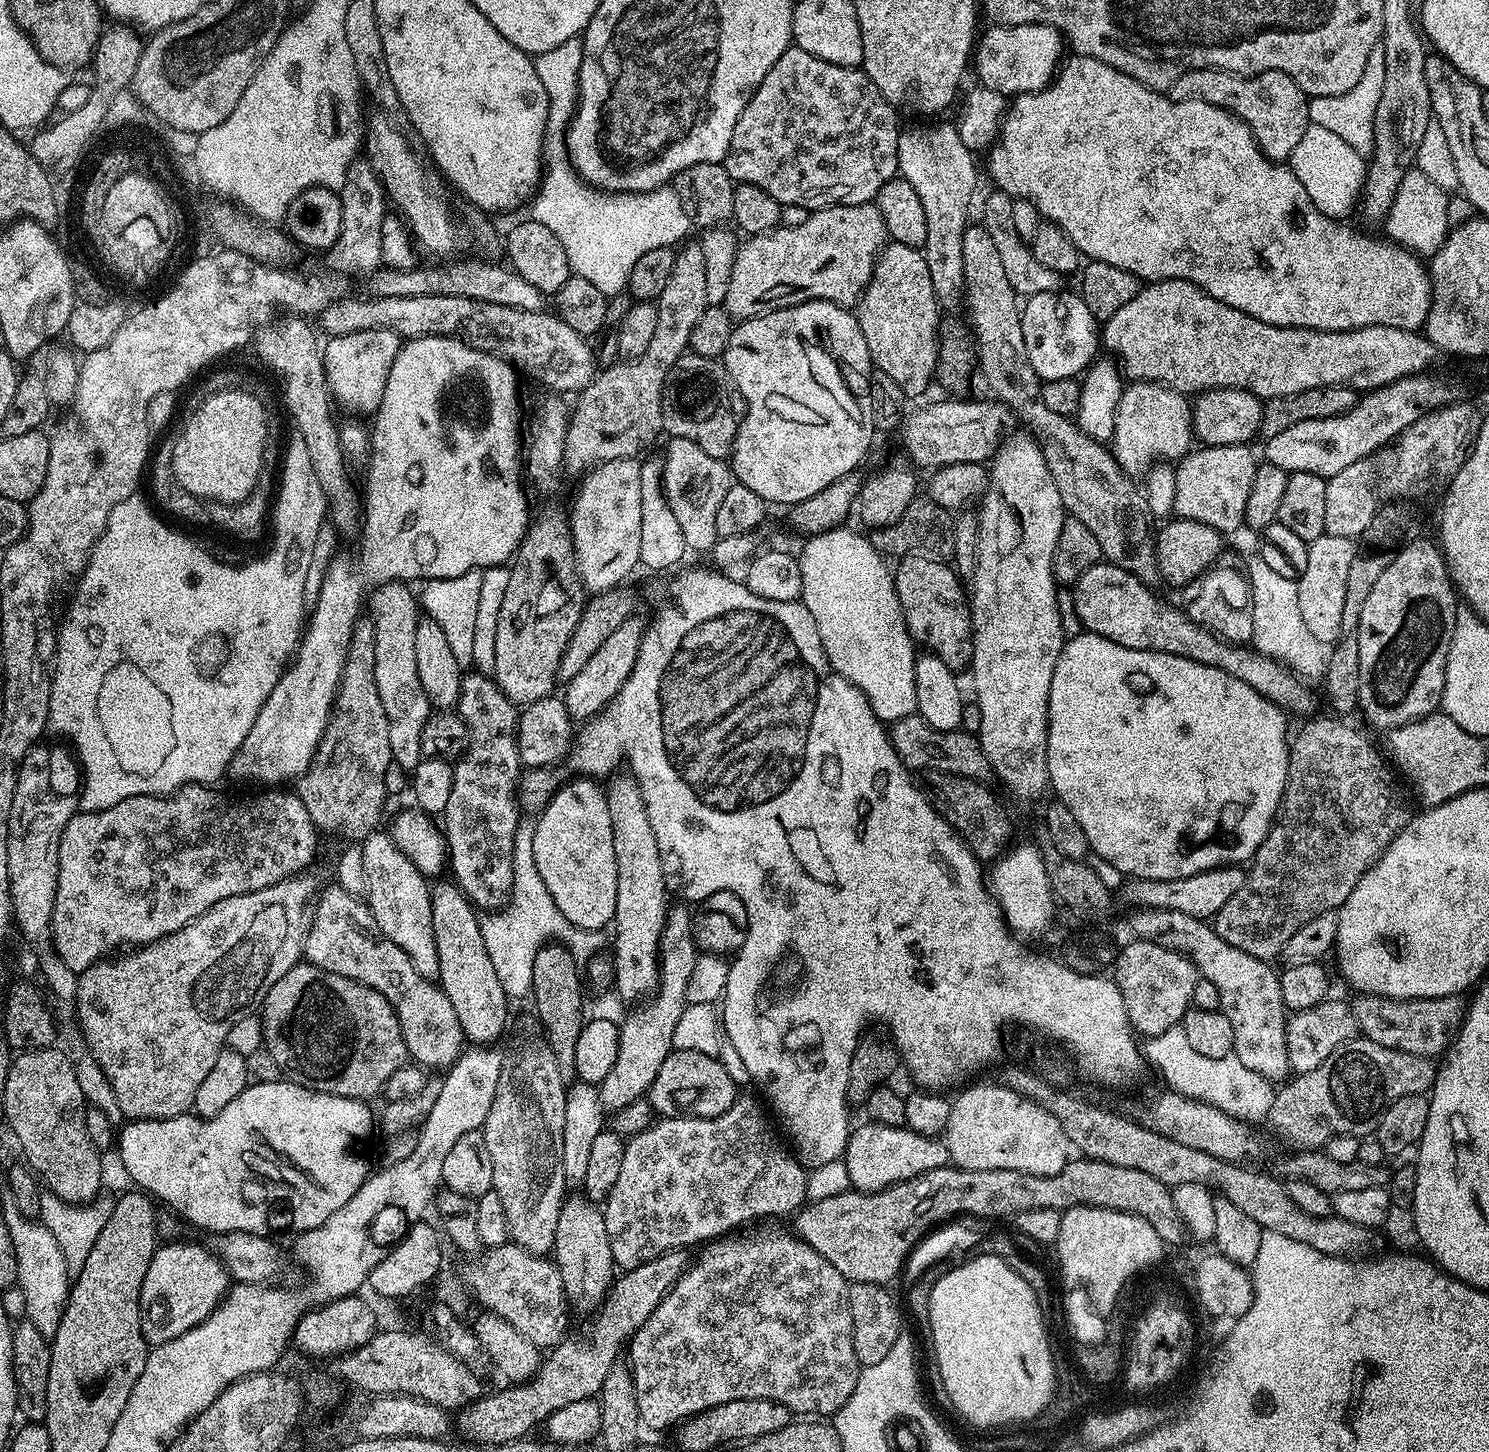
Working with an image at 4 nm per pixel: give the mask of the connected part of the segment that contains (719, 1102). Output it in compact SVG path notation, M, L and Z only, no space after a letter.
M673 1050L662 1062L662 1070L658 1070L658 1078L650 1086L647 1099L652 1104L652 1109L661 1117L670 1116L701 1116L714 1118L735 1102L738 1089L736 1080L728 1073L728 1068L723 1064L723 1059L698 1054L694 1050Z

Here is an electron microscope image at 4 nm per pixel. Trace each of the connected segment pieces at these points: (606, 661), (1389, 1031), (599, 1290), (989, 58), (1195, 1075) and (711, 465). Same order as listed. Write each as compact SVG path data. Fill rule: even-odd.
M633 614L626 622L622 622L622 626L618 626L618 630L614 630L614 634L610 634L610 638L606 638L606 642L602 642L602 646L598 646L598 654L594 654L594 658L590 658L590 662L586 662L586 666L582 666L578 674L574 674L574 678L562 692L564 705L573 721L587 722L593 716L599 716L616 697L618 690L634 670L645 627L646 620L640 614Z
M1360 994L1355 998L1357 1000L1351 1001L1350 1007L1359 1035L1370 1042L1378 1042L1378 1046L1402 1050L1406 1054L1439 1057L1447 1052L1448 1045L1456 1038L1456 1031L1466 1019L1466 1000L1460 994L1413 1000L1391 1000L1371 994Z
M583 1194L577 1196L569 1195L558 1214L558 1230L554 1234L554 1263L558 1274L562 1278L564 1293L569 1305L580 1312L592 1314L604 1303L604 1297L608 1295L608 1290L612 1286L614 1279L614 1265L610 1254L610 1234L606 1234L606 1222L601 1205L595 1200L588 1199Z
M998 24L988 26L988 29L981 31L978 36L978 43L974 48L974 72L983 87L1002 94L1005 98L1015 98L1027 92L1041 92L1043 88L1051 84L1066 52L1066 44L1062 39L1062 33L1056 28L1045 24Z
M1180 1027L1166 1030L1166 1034L1149 1036L1143 1041L1142 1055L1149 1065L1152 1064L1160 1071L1171 1091L1182 1094L1186 1098L1201 1100L1213 1104L1226 1114L1249 1122L1267 1121L1270 1106L1276 1097L1273 1081L1262 1078L1262 1074L1254 1074L1246 1066L1242 1066L1240 1059L1235 1056L1226 1058L1202 1058L1198 1050L1186 1042L1186 1030Z
M671 437L668 449L662 452L664 461L664 496L670 510L674 510L678 526L686 537L686 546L693 553L711 553L718 539L717 515L726 490L734 483L731 467L718 458L710 458L702 446L690 442L690 438Z

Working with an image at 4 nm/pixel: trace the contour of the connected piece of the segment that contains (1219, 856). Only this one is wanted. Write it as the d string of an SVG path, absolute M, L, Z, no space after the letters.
M1081 631L1080 635L1065 639L1062 654L1058 654L1058 662L1054 666L1054 678L1050 678L1050 702L1048 703L1048 749L1046 758L1048 759L1048 779L1051 791L1056 791L1055 799L1068 807L1070 814L1078 818L1078 826L1088 839L1088 847L1093 853L1096 852L1112 868L1117 868L1120 872L1125 872L1126 877L1138 880L1172 880L1186 879L1191 876L1202 874L1203 871L1210 871L1213 868L1223 868L1227 865L1243 865L1251 861L1255 856L1258 846L1266 838L1266 834L1272 828L1272 822L1276 819L1276 813L1280 810L1280 803L1284 797L1284 787L1288 777L1288 750L1290 747L1290 731L1288 724L1284 721L1285 713L1279 704L1274 704L1262 694L1258 694L1246 682L1234 678L1229 672L1224 672L1214 666L1206 666L1197 660L1182 658L1178 654L1169 652L1155 652L1154 650L1134 650L1130 646L1118 646L1118 642L1110 642L1110 638L1102 638L1093 632Z

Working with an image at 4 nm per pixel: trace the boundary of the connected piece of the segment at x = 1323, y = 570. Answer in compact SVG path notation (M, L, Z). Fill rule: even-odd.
M1325 532L1308 545L1306 570L1298 574L1298 603L1307 629L1320 642L1334 645L1342 630L1342 608L1346 597L1350 564L1354 560L1357 541L1351 536L1335 536Z

